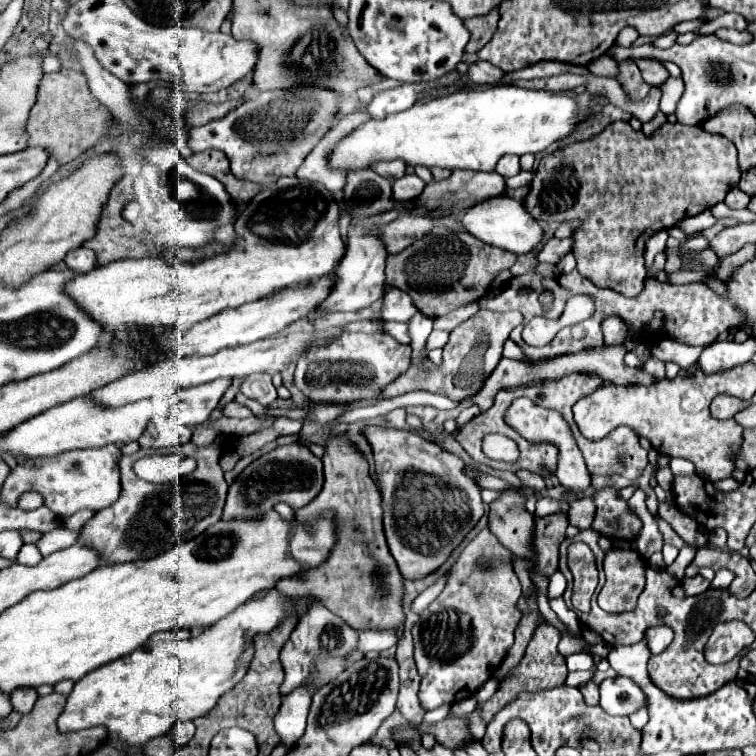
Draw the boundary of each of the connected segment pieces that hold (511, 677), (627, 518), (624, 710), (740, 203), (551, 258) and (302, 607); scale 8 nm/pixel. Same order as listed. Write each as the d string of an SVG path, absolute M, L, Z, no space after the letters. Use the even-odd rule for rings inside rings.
M542 623L536 633L534 633L534 639L528 643L526 647L526 653L520 661L520 665L508 673L508 677L500 683L498 691L494 693L494 697L490 697L486 703L480 703L478 709L480 709L480 717L484 719L484 723L490 723L492 717L502 709L506 707L510 701L514 701L518 697L518 693L522 691L544 691L544 689L552 689L552 687L558 687L566 681L566 661L564 657L558 653L558 641L560 641L560 631L556 627L552 627L550 623Z
M602 487L592 495L596 503L593 529L614 541L636 541L642 529L640 517L630 509L628 501L620 499L616 487Z
M628 677L604 679L600 683L600 707L608 715L628 717L646 707L644 691Z
M734 187L734 189L726 195L724 203L726 203L730 209L744 209L744 207L750 203L750 195L746 195L746 193L740 191L738 187Z
M552 237L552 239L548 239L548 241L544 243L544 247L536 253L536 255L538 255L538 261L550 263L550 265L558 265L558 263L562 261L562 257L572 251L572 245L574 245L572 237L568 237L568 239L556 239L556 237Z
M274 589L260 599L240 605L240 609L232 613L232 617L224 617L224 621L218 621L216 625L204 629L200 635L190 637L186 641L178 639L172 631L154 633L142 647L138 647L130 655L120 657L112 663L106 663L94 669L92 673L86 673L80 681L76 681L72 693L68 695L66 707L62 715L58 717L58 729L78 731L78 729L102 725L108 729L108 739L120 739L128 747L142 747L146 741L160 737L164 733L170 733L178 721L196 719L196 717L202 717L202 713L208 713L218 703L218 699L224 693L232 691L238 685L238 681L246 675L252 657L244 657L244 651L252 645L252 637L256 637L258 633L274 631L288 617L300 619L314 601L320 601L320 599L286 597Z

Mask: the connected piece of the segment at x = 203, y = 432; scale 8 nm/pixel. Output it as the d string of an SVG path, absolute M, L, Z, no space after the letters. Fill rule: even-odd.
M217 407L207 421L195 428L191 439L192 442L200 447L206 447L206 445L213 443L221 432L213 429L212 425L221 417L223 417L223 409Z

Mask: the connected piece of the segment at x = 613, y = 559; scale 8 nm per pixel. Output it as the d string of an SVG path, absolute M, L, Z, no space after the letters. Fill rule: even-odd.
M610 549L604 559L606 583L598 595L598 605L608 613L624 613L636 609L638 595L644 591L644 559L634 549Z

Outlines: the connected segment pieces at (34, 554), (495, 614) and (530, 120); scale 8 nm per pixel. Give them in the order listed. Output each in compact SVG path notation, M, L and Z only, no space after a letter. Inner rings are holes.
M22 545L22 549L20 549L20 553L18 553L16 559L22 565L36 565L36 563L40 563L42 555L40 555L40 551L38 551L36 545Z
M484 527L466 545L466 549L460 553L460 557L452 565L444 591L436 597L436 601L430 603L430 607L420 615L420 619L412 627L414 661L422 677L420 701L426 711L436 709L444 703L456 703L458 699L466 697L462 693L474 693L494 673L494 669L500 667L502 659L512 647L514 631L522 617L518 609L518 599L522 591L512 566L512 557L513 554L494 537L494 533L488 527ZM477 561L486 561L486 565L491 565L491 568L480 569Z
M502 85L502 87L490 87L490 89L478 89L478 91L466 91L456 93L444 99L430 101L426 105L414 105L402 113L388 115L382 121L366 121L362 123L354 133L346 137L346 141L340 141L336 147L336 153L332 153L332 165L348 165L348 169L366 169L372 161L378 159L396 159L402 157L408 167L424 165L428 169L432 167L448 167L448 169L476 169L476 171L492 171L496 161L504 153L524 155L524 153L540 153L548 149L550 145L572 137L584 123L594 119L596 115L590 111L580 111L576 103L576 95L582 95L584 89L572 89L574 95L568 95L566 91L536 91L536 89L524 89L516 85Z

